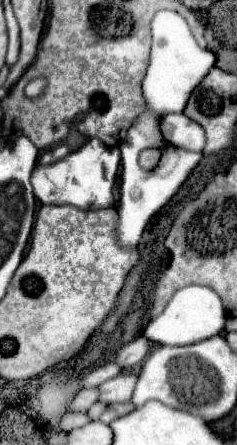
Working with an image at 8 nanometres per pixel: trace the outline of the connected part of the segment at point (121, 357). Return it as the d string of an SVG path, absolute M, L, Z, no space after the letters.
M138 336L136 340L124 344L124 346L118 350L114 362L116 362L120 368L132 368L134 364L138 364L138 362L142 362L142 360L146 358L148 348L150 348L150 342L148 342L146 338L142 338L142 336Z

